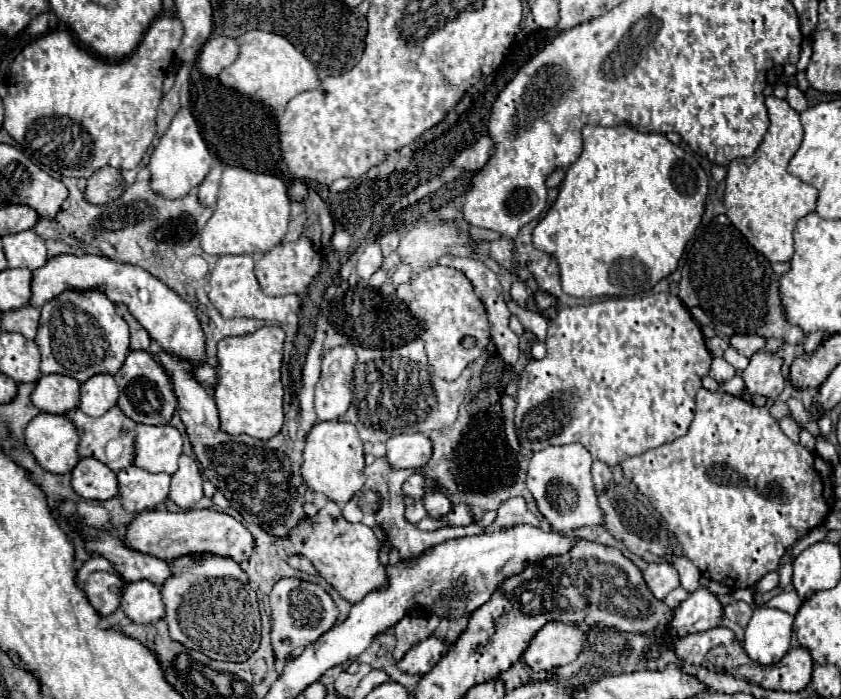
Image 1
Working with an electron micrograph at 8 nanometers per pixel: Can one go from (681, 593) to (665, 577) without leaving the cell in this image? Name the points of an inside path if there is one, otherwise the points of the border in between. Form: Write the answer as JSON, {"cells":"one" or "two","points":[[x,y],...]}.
{"cells":"two","points":[[663,601],[665,599],[665,596],[667,596],[669,592],[672,592],[673,590],[675,590],[675,588],[678,588],[680,585]]}

